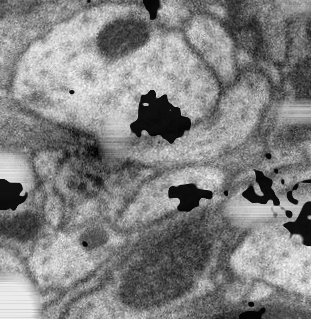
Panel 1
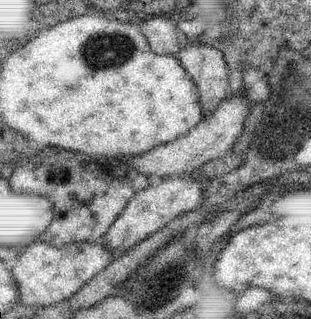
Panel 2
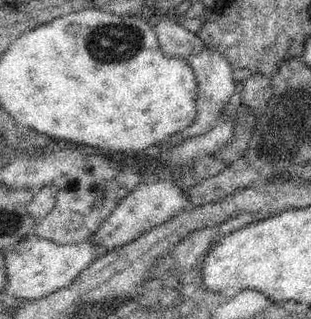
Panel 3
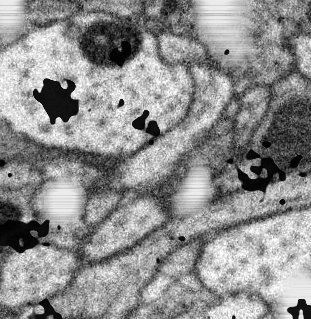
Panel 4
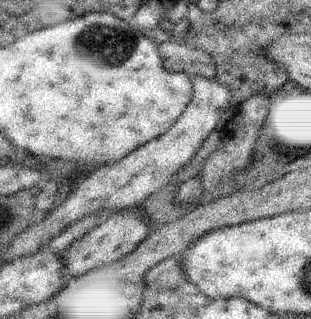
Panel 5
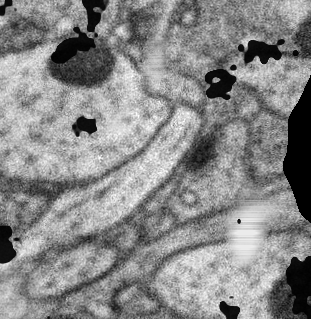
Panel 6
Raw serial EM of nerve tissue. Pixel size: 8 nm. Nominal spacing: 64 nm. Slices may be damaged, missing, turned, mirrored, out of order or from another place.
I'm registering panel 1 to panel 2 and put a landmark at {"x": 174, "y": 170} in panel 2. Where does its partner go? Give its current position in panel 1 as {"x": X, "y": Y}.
{"x": 186, "y": 161}

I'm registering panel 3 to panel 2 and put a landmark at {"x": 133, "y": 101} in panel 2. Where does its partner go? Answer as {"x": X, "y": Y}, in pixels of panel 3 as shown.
{"x": 140, "y": 93}

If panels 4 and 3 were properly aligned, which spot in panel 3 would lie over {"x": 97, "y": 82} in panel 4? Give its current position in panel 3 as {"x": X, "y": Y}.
{"x": 97, "y": 83}

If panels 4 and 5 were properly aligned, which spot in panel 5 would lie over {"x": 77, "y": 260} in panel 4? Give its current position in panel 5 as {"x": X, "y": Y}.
{"x": 77, "y": 260}

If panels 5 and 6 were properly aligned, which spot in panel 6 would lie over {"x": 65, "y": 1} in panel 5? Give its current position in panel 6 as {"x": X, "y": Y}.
{"x": 47, "y": 16}

